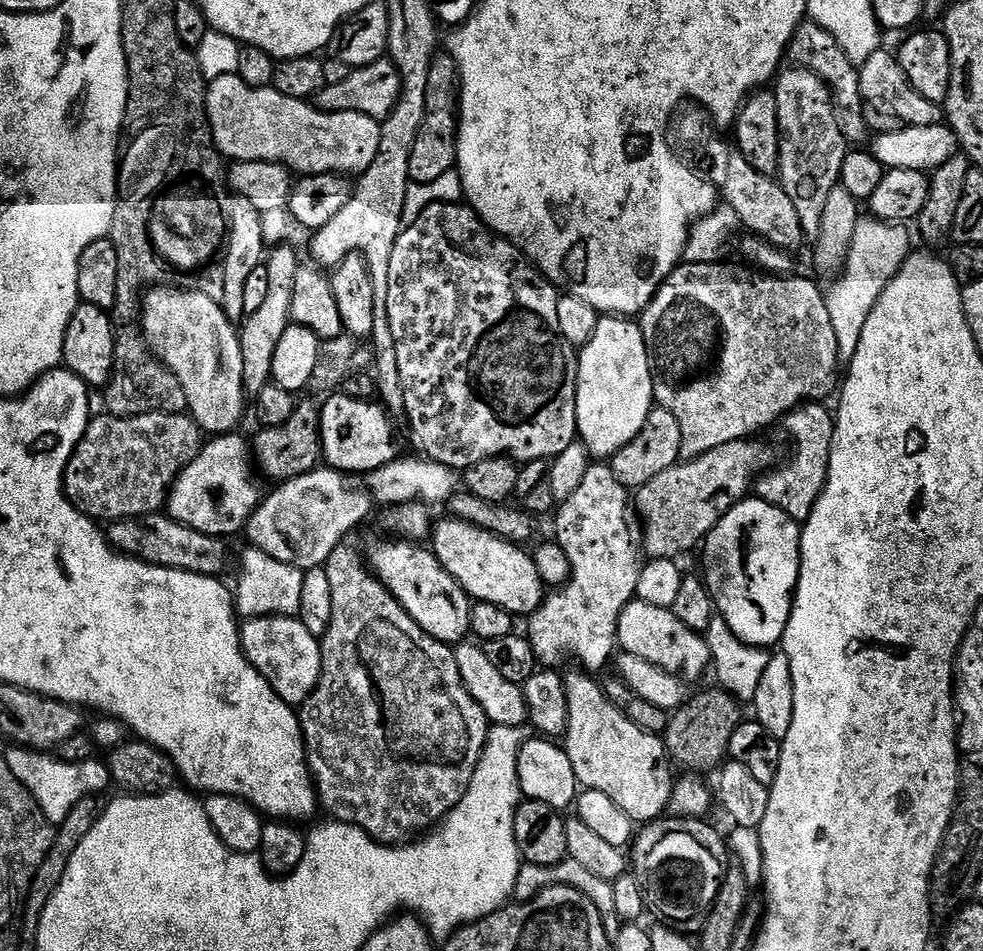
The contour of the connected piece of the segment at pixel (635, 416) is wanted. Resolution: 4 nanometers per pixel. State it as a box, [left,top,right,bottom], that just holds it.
[579,314,657,458]

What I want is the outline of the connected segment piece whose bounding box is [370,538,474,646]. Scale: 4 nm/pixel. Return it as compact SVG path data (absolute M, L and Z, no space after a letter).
M396 538L393 544L380 544L370 556L370 564L380 580L387 585L388 589L396 596L396 600L427 630L435 640L442 640L449 646L456 646L465 639L464 635L472 632L472 606L473 599L459 581L444 569L440 563L440 557L435 551L424 546L417 546L404 538Z

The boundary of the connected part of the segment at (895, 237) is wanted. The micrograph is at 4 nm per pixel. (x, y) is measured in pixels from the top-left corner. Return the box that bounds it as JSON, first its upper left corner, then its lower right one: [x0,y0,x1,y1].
[831,219,912,349]

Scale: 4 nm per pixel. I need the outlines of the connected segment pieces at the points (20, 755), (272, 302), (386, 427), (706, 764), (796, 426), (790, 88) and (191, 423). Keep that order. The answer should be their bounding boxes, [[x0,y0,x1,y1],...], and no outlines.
[[6,746,113,826],[241,244,300,388],[320,394,397,474],[664,686,742,774],[754,402,837,521],[774,66,850,233],[64,412,205,522]]

